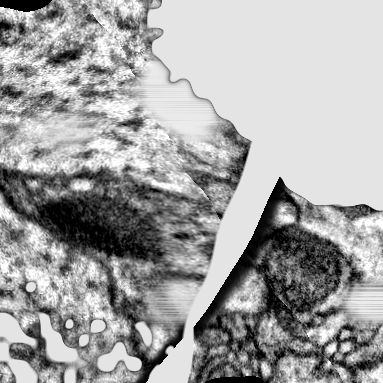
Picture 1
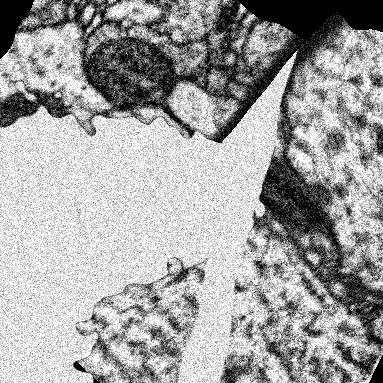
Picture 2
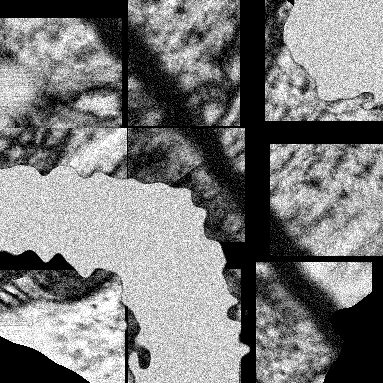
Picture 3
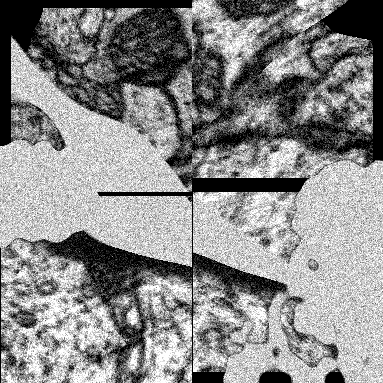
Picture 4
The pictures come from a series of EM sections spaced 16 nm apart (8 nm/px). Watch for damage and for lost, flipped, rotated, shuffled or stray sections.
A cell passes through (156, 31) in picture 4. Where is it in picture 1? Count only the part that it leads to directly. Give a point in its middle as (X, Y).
(299, 274)

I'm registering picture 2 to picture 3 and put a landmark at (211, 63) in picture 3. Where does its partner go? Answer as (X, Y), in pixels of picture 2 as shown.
(354, 267)

